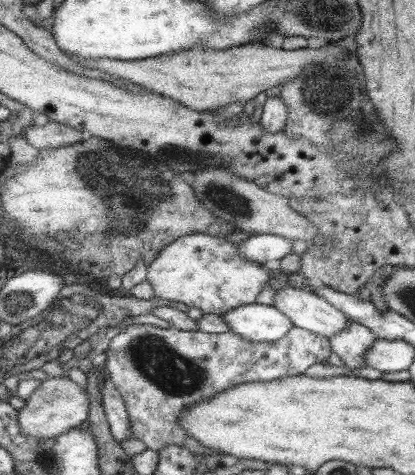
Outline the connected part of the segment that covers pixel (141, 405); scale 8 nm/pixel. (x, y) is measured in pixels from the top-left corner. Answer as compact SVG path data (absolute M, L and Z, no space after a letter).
M129 324L126 328L123 328L116 336L113 336L111 340L108 341L107 350L103 353L105 362L104 368L105 372L108 374L108 379L113 384L113 387L120 393L121 399L123 400L124 406L126 408L127 416L129 416L129 428L131 428L131 436L141 440L145 444L145 448L158 452L163 449L163 447L169 445L179 445L179 447L185 447L188 452L194 454L194 456L201 455L201 458L206 458L207 456L213 456L219 459L222 457L217 450L211 450L211 448L205 448L205 446L199 444L197 440L193 440L191 436L187 436L187 432L179 426L179 413L183 413L185 407L189 407L191 404L198 404L205 400L205 398L212 398L217 392L224 392L227 388L234 388L239 384L246 384L247 382L270 382L271 380L277 380L278 378L285 376L297 376L303 375L311 366L321 363L327 360L330 353L333 352L330 349L329 341L323 336L317 336L314 333L309 333L306 329L301 329L298 327L293 327L290 331L282 337L282 339L277 340L273 343L267 342L248 342L237 334L228 332L223 332L222 334L205 334L199 331L187 332L186 330L179 330L177 328L167 328L163 330L161 328L156 328L155 326L150 326L149 324Z

